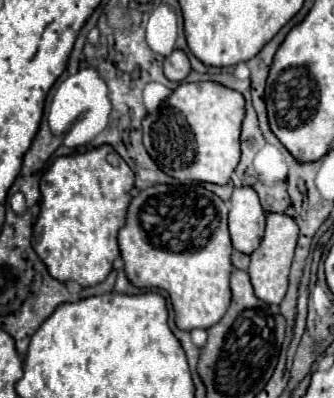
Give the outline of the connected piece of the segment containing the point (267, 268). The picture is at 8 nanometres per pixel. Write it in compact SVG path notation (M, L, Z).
M267 214L265 236L261 240L261 246L251 254L251 264L249 264L249 276L251 276L255 296L265 300L267 304L279 304L287 292L287 276L297 246L297 236L299 236L299 228L291 216Z

